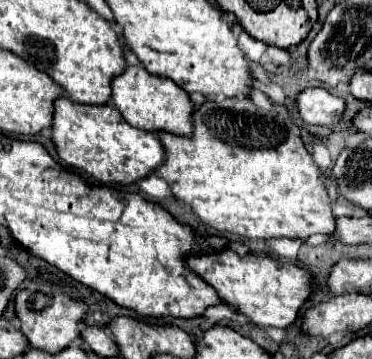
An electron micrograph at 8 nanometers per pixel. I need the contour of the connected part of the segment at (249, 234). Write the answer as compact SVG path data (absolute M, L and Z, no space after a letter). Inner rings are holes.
M248 97L226 99L226 107L218 109L214 101L206 101L194 111L194 135L178 137L158 133L166 149L166 163L154 171L162 177L178 201L190 203L194 213L214 227L216 231L228 231L246 239L266 241L276 237L308 239L322 233L332 235L336 231L336 217L332 215L332 201L324 185L322 173L306 151L302 137L284 121L276 121L272 113L262 113Z

